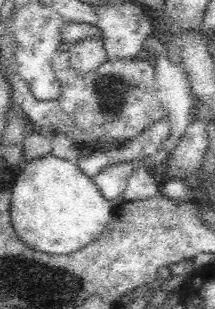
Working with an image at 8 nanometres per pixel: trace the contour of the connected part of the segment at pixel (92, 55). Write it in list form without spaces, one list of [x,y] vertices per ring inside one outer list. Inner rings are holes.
[[[84,37],[67,45],[70,65],[78,73],[88,73],[107,60],[107,53],[100,37]]]

